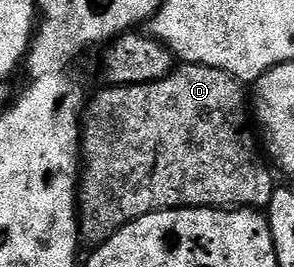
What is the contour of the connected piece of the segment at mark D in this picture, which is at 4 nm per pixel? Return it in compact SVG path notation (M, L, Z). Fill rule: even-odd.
M180 65L169 76L153 84L133 84L132 86L108 85L99 95L92 97L85 107L85 129L81 134L81 158L85 169L81 174L81 189L77 194L77 217L79 220L79 237L88 247L98 248L108 242L121 228L141 216L149 216L162 210L188 210L189 208L209 208L210 210L230 210L232 208L266 208L277 182L271 179L272 167L261 153L260 143L253 133L253 126L247 123L249 118L249 98L243 95L244 83L234 78L229 72L209 68L208 66Z

